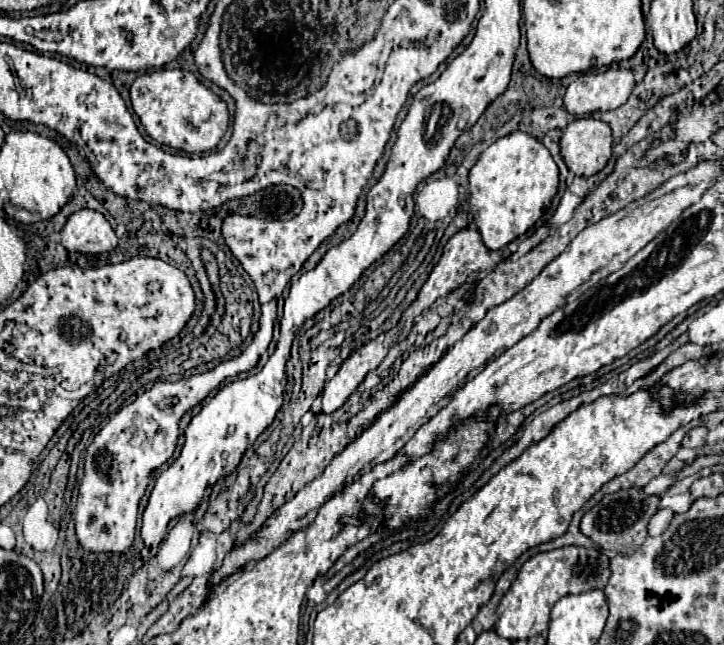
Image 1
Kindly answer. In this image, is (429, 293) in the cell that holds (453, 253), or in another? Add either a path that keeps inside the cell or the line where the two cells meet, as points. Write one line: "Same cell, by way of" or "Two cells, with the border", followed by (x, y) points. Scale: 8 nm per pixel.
Same cell, by way of (430, 283)

